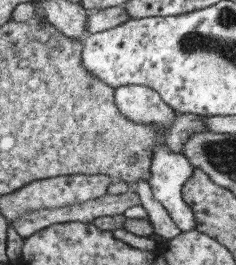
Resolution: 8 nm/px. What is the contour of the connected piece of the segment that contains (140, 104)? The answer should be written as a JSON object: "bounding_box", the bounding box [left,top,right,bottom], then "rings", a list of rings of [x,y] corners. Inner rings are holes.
{"bounding_box":[113,84,175,126],"rings":[[[128,84],[113,89],[115,107],[130,122],[169,126],[175,120],[175,113],[159,94],[146,86]]]}

